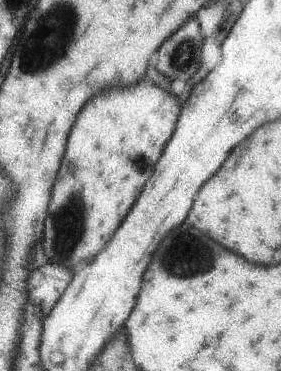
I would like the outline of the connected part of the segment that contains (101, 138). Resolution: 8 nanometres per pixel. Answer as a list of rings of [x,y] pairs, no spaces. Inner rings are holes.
[[[132,84],[132,86],[126,86],[126,88],[108,88],[96,96],[92,96],[84,108],[82,108],[82,114],[76,116],[76,122],[74,126],[70,128],[68,132],[68,142],[66,142],[66,150],[64,150],[64,156],[60,160],[60,166],[58,172],[56,172],[56,180],[51,188],[50,204],[48,204],[48,216],[46,220],[43,220],[42,238],[44,238],[44,252],[48,260],[55,265],[62,266],[67,265],[70,270],[72,268],[78,268],[82,266],[86,261],[91,259],[100,249],[110,240],[112,233],[116,230],[116,227],[121,223],[124,216],[130,210],[130,207],[134,204],[136,197],[140,194],[142,185],[148,180],[148,177],[152,174],[154,163],[158,160],[163,146],[172,134],[179,110],[178,100],[171,92],[167,92],[160,86],[154,86],[154,84]]]

